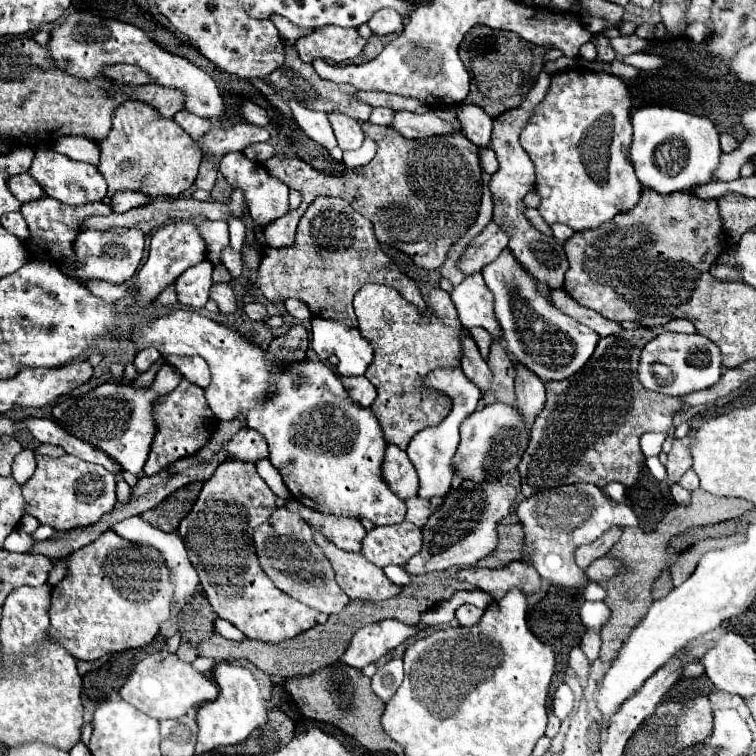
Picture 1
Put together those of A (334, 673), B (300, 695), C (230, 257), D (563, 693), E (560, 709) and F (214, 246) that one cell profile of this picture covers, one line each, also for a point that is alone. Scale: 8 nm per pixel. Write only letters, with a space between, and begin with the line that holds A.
A B
C
D E
F

